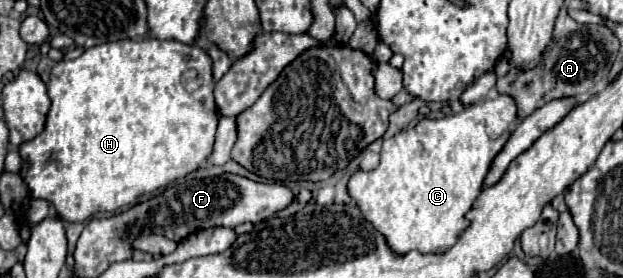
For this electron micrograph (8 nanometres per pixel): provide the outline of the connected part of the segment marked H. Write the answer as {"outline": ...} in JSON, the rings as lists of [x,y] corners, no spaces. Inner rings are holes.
{"outline":[[[145,37],[141,41],[115,41],[115,43],[103,43],[91,49],[85,49],[81,57],[73,61],[59,61],[51,71],[51,81],[47,89],[51,91],[51,109],[47,113],[47,121],[43,131],[31,139],[19,145],[19,155],[23,159],[21,177],[27,183],[33,199],[47,199],[53,211],[61,221],[87,221],[91,215],[101,211],[115,211],[123,205],[131,205],[137,197],[145,193],[153,193],[161,187],[167,187],[171,181],[181,179],[189,173],[193,173],[209,155],[213,149],[213,137],[219,123],[219,117],[215,113],[215,101],[213,101],[213,77],[211,77],[211,59],[207,53],[197,45],[183,45],[181,41],[159,41]]]}

